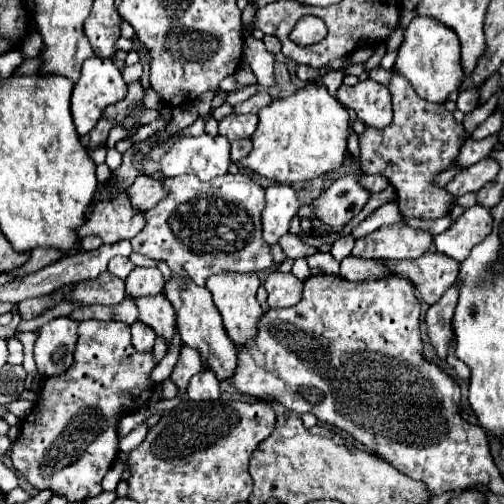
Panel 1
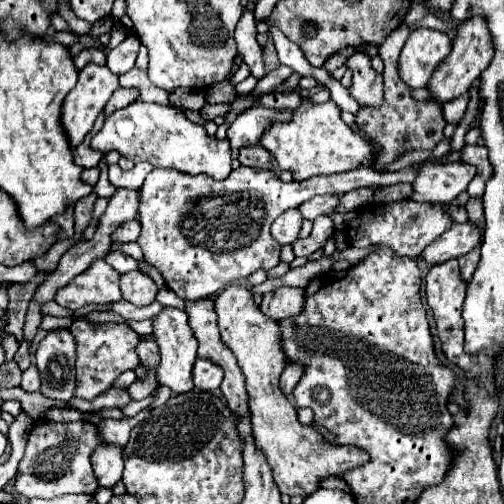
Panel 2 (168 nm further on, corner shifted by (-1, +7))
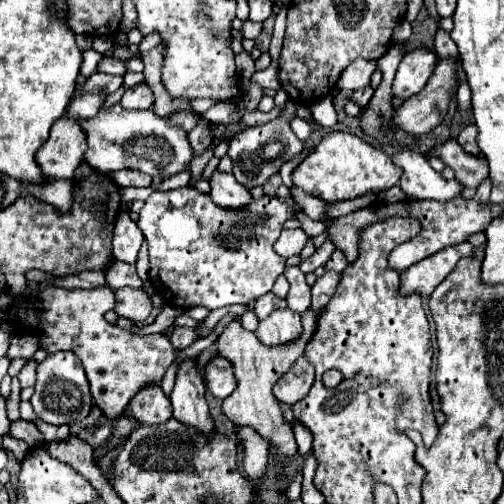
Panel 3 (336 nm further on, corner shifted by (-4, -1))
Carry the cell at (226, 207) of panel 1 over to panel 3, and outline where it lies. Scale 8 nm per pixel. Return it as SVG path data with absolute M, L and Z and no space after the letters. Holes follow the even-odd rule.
M192 186L152 192L140 210L138 226L148 240L150 252L150 282L156 292L162 296L164 304L176 306L180 310L188 310L194 306L204 306L208 310L222 308L230 304L248 304L252 298L260 298L270 292L276 278L284 272L286 260L278 256L272 244L278 240L282 232L282 224L298 214L298 204L282 200L278 196L262 194L260 198L252 198L250 204L230 210L212 202L210 194L204 194Z

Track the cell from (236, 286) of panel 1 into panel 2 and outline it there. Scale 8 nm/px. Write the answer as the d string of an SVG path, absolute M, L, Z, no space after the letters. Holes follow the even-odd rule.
M231 284L229 288L225 288L215 302L215 312L219 316L221 340L233 352L245 376L255 444L265 452L267 462L273 470L273 480L279 486L281 494L313 494L315 490L319 490L321 478L339 476L369 460L363 450L355 446L331 446L313 426L299 424L293 404L279 388L279 376L287 366L287 356L281 346L279 324L267 318L259 310L259 306L255 306L253 296L247 288L239 284Z

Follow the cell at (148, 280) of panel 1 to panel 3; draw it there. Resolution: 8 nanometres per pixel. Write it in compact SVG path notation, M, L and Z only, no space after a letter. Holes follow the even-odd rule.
M120 288L120 290L116 290L116 300L118 300L118 304L116 304L114 312L118 316L130 318L130 320L144 322L150 316L150 312L154 310L150 296L142 288Z

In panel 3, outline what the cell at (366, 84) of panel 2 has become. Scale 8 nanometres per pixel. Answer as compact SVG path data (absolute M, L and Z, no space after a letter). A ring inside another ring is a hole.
M354 60L340 76L336 86L354 86L354 88L366 88L370 86L370 78L376 70L376 62L374 60Z

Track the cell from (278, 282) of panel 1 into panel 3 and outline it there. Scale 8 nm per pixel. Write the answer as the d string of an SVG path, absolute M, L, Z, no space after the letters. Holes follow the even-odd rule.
M278 308L274 310L266 320L260 320L258 324L258 338L266 346L276 346L284 342L292 342L302 332L300 314L290 308Z

